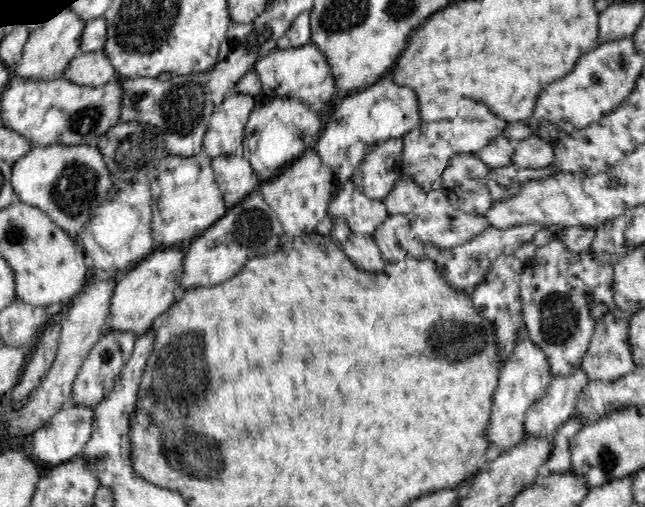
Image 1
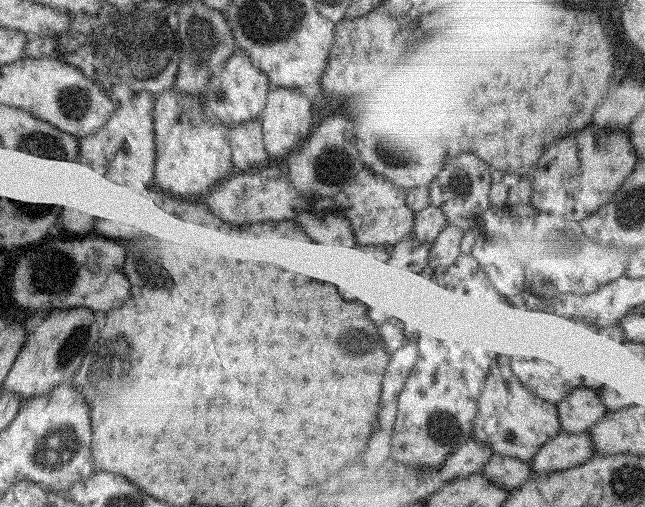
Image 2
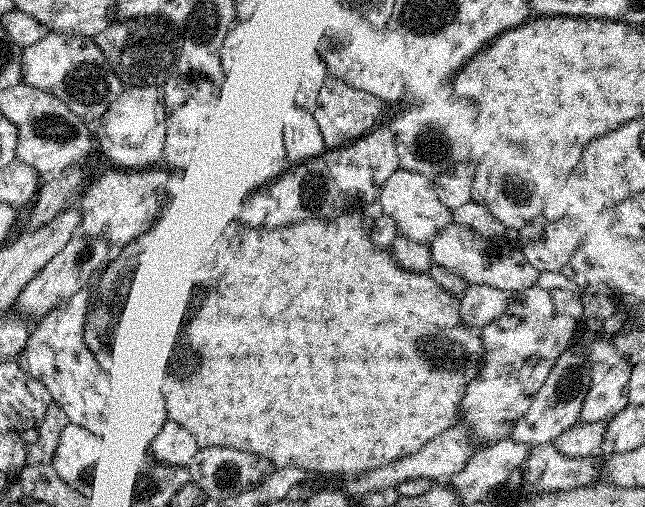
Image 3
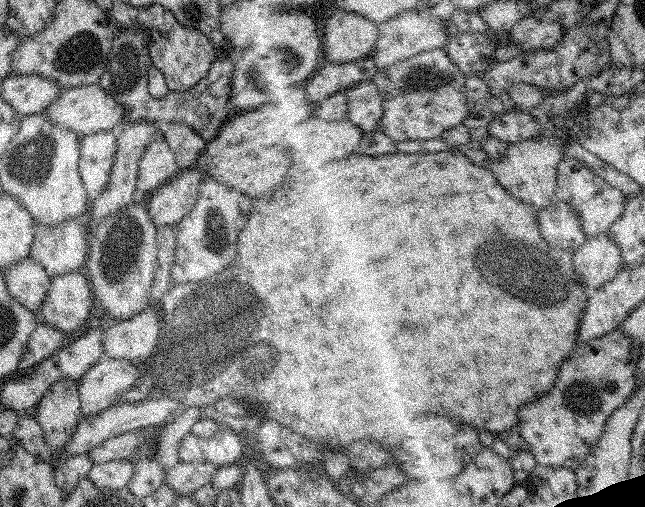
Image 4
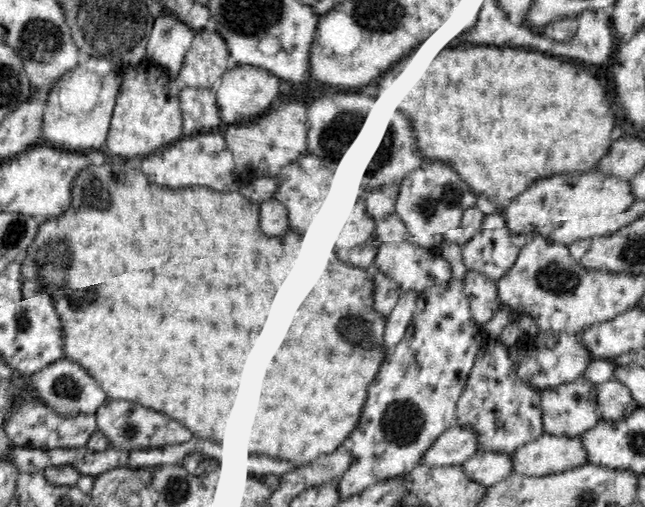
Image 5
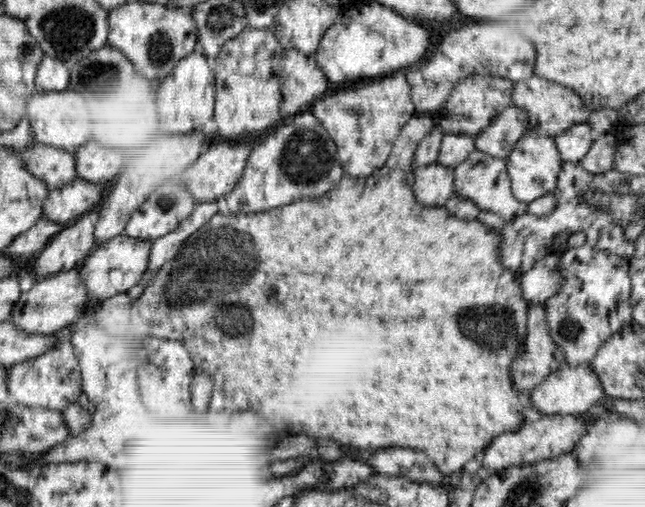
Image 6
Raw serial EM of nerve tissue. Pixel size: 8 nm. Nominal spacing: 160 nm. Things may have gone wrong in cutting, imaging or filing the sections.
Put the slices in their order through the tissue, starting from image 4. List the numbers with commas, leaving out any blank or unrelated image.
4, 6, 1, 3, 5, 2

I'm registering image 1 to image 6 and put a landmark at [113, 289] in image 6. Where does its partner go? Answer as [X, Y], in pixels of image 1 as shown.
[83, 440]

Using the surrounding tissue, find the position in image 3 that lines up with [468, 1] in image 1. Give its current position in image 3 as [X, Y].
[567, 11]

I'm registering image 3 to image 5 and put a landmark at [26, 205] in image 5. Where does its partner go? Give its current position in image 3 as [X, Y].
[83, 243]

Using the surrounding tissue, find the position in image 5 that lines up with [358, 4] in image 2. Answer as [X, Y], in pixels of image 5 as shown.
[337, 2]

